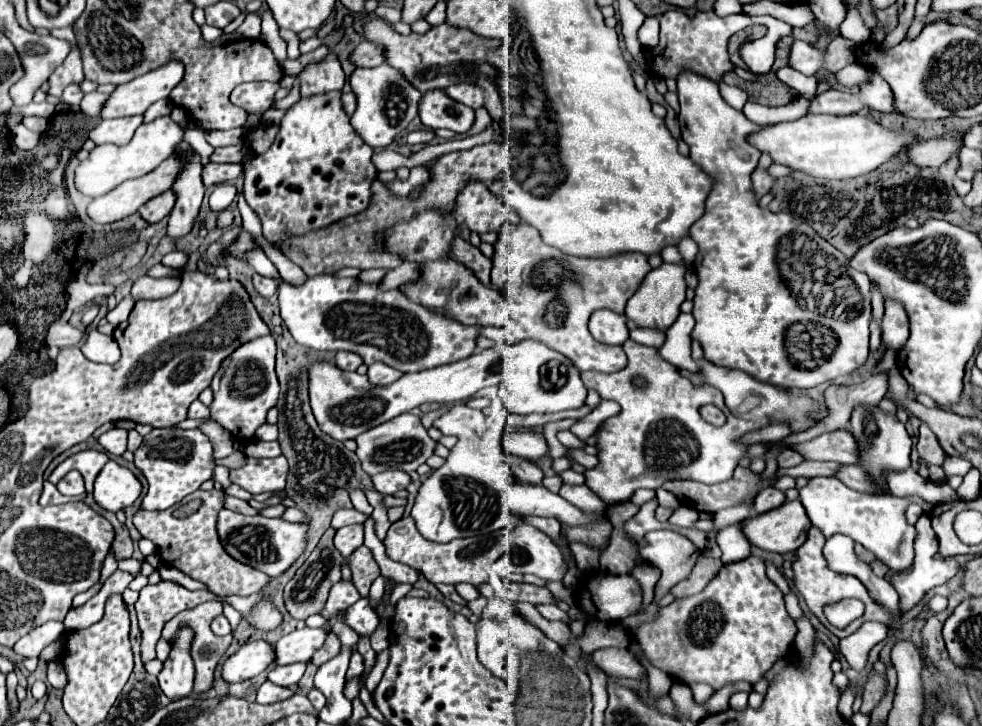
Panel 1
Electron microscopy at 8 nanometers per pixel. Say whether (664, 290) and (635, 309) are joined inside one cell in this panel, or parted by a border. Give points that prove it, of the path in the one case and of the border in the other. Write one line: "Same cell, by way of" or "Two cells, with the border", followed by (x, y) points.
Same cell, by way of (648, 296)

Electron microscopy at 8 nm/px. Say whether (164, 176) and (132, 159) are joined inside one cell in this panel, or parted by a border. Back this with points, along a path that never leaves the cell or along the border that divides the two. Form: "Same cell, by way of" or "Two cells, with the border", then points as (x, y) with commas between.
Two cells, with the border (110, 192), (126, 180), (140, 179), (142, 176), (151, 174), (161, 163), (164, 163), (164, 160), (167, 160), (174, 154)

